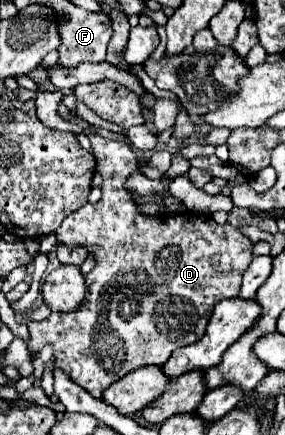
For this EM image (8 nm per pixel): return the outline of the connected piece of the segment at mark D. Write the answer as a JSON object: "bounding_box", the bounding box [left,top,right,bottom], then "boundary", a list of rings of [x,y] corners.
{"bounding_box":[28,125,254,397],"boundary":[[[74,125],[74,133],[84,133],[94,147],[96,171],[104,179],[102,199],[96,205],[84,205],[82,209],[70,213],[54,235],[62,245],[84,245],[96,259],[96,265],[86,275],[88,287],[82,309],[78,309],[78,313],[52,313],[46,321],[40,323],[30,321],[28,347],[39,350],[42,345],[51,344],[54,347],[56,367],[62,367],[90,395],[100,397],[102,389],[106,389],[126,373],[144,365],[162,367],[176,349],[196,343],[204,335],[214,305],[222,299],[238,297],[242,275],[252,263],[254,245],[240,233],[240,229],[232,227],[230,223],[218,225],[208,215],[142,215],[130,193],[124,189],[126,179],[132,175],[132,171],[136,171],[136,155],[132,147],[114,139],[100,137],[92,129],[80,125]]]}

